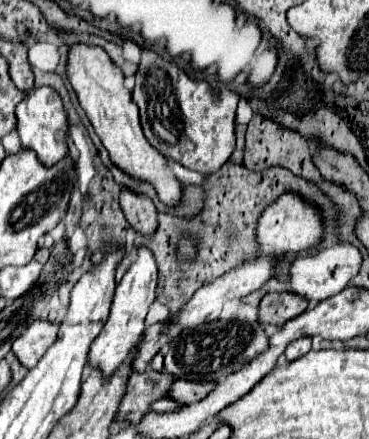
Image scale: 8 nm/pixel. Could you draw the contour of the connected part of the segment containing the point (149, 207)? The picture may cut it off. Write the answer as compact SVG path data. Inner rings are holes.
M124 188L120 194L120 206L122 206L126 218L130 220L130 224L134 226L134 230L138 230L140 234L154 232L158 212L156 212L154 202L148 196L136 194L136 192Z

